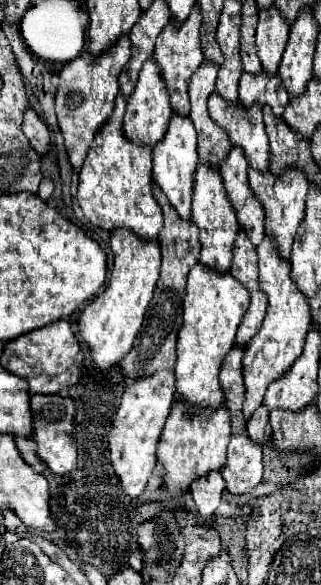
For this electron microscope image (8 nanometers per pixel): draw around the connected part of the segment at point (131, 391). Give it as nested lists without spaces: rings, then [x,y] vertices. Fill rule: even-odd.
[[[156,372],[150,378],[136,380],[132,386],[126,386],[122,394],[118,412],[112,420],[112,430],[108,432],[110,442],[108,450],[114,474],[118,476],[120,486],[128,498],[138,498],[148,484],[148,478],[156,466],[154,460],[156,444],[162,434],[172,402],[174,402],[174,372]]]

